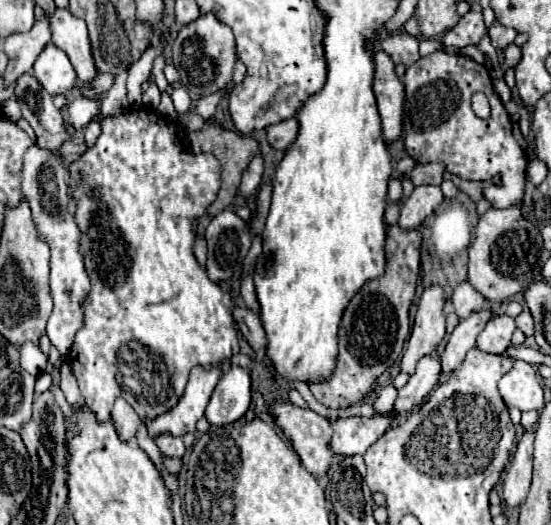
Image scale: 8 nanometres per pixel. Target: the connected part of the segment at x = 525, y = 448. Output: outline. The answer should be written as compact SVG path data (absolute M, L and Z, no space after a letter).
M533 431L523 433L503 481L503 499L509 509L515 509L521 503L525 503L525 497L529 493L531 463L533 463L533 435L535 435Z

